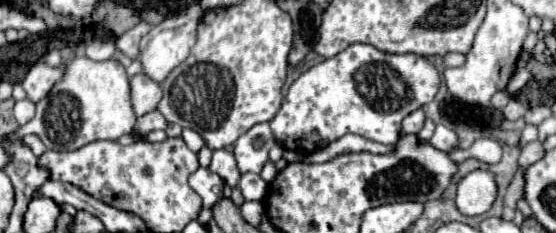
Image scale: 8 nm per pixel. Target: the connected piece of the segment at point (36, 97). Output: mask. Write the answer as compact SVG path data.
M40 59L30 67L28 75L22 81L22 87L28 93L28 99L38 103L40 99L44 99L50 93L50 89L58 81L62 81L62 77L64 77L64 65L52 67L44 59Z

